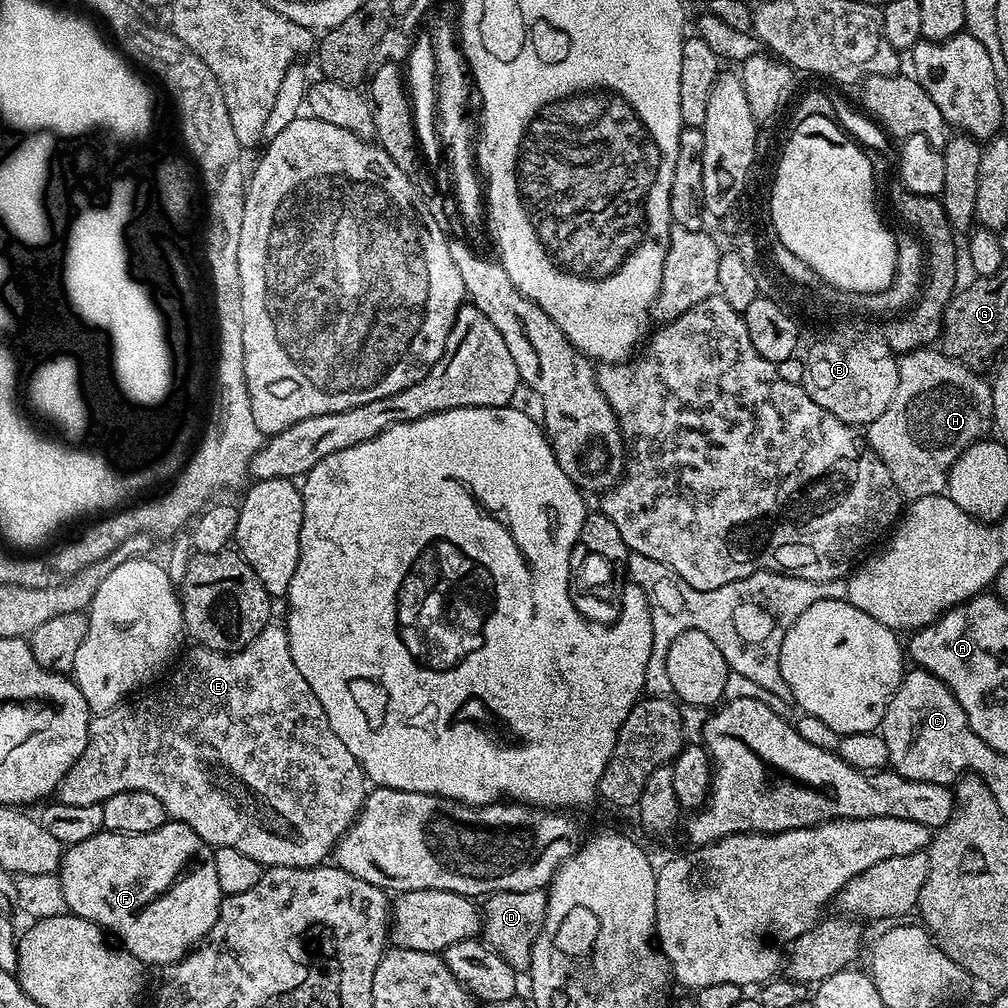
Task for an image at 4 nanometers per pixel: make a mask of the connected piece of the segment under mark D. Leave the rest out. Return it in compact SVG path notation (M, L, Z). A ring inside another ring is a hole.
M545 889L526 890L525 892L493 892L482 904L482 939L488 947L502 957L517 974L527 973L532 964L532 951L534 942L544 925L546 918L546 906L548 905L548 894Z

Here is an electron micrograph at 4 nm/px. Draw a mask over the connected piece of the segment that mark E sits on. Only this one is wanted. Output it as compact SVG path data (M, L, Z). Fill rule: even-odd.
M268 623L260 631L258 638L254 638L254 642L247 644L241 652L215 652L209 648L192 646L188 653L183 653L184 661L182 656L179 663L155 687L148 690L153 692L145 691L127 702L121 702L117 708L93 715L88 722L86 750L82 750L82 754L74 762L74 766L70 766L60 783L59 803L90 806L103 804L106 798L122 794L122 790L146 790L146 794L154 794L154 798L158 798L158 802L166 806L169 817L175 823L190 826L190 830L194 830L198 838L216 848L242 850L242 854L273 868L314 868L323 865L327 861L324 859L333 855L336 843L346 834L350 825L355 824L356 816L364 808L364 800L370 791L370 781L354 754L346 750L346 742L342 742L342 738L334 734L330 718L326 718L326 710L322 710L322 702L318 702L314 690L310 690L310 682L306 682L298 666L294 666L294 658L290 658L287 627L283 623L276 623Z

